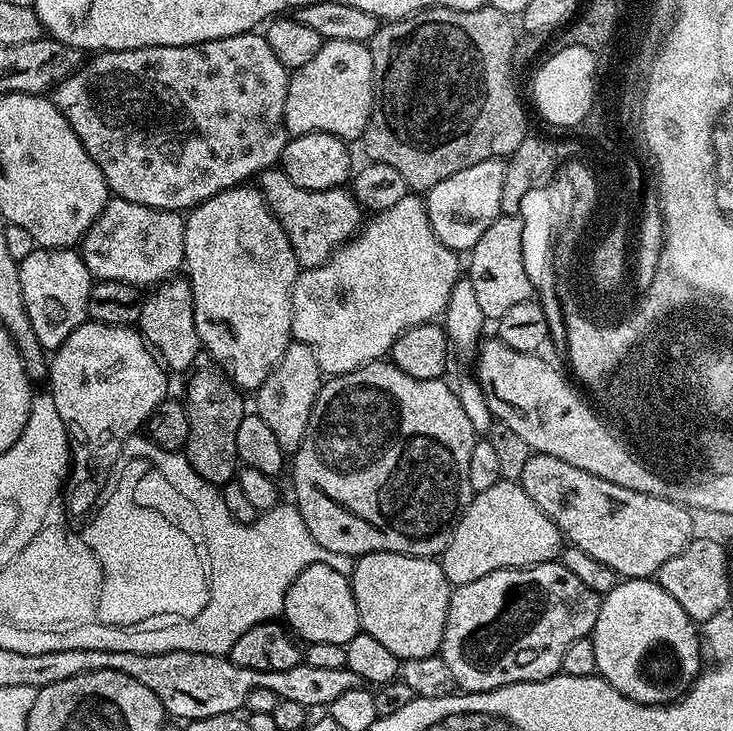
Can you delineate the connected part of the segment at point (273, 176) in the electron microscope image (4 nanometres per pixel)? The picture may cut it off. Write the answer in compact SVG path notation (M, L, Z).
M279 166L267 168L260 173L258 187L268 202L268 208L282 226L301 269L317 268L319 264L325 264L342 244L347 244L355 237L361 227L362 208L347 187L311 192L302 186L294 186L294 182L290 182L284 169Z

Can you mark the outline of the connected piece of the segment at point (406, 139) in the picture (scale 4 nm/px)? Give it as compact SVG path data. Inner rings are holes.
M490 6L475 8L474 10L454 10L453 8L425 8L419 12L413 12L402 20L384 22L377 27L370 41L372 50L372 79L374 81L374 103L372 105L372 117L366 126L362 137L364 152L369 161L386 163L402 174L407 187L412 190L429 190L436 183L450 178L475 163L487 160L499 160L512 155L518 146L529 136L528 116L524 113L524 104L516 93L516 84L512 81L512 55L516 52L516 32L512 29L513 21L502 10L494 10Z

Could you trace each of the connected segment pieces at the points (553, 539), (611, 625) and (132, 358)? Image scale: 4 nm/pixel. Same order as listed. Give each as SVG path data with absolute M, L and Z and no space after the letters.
M502 478L490 486L490 490L482 490L473 495L468 509L452 532L452 541L444 547L439 562L449 584L455 586L474 582L498 568L529 568L531 564L546 564L555 561L561 551L562 533L556 523L533 502L519 482Z
M624 578L614 586L614 590L603 593L598 622L594 622L590 638L594 642L597 673L610 686L614 686L618 694L630 698L636 704L671 704L691 688L702 671L702 636L697 625L686 614L686 610L682 610L682 606L678 606L678 602L674 602L674 598L670 598L663 586L652 578Z
M89 319L87 322L80 324L78 330L74 330L74 334L70 334L70 338L66 338L66 342L62 342L60 348L51 353L46 384L47 387L52 387L49 389L50 395L54 398L54 406L58 406L58 414L62 414L62 422L68 426L69 433L75 439L77 436L78 439L85 440L88 444L114 443L113 445L115 445L117 442L127 441L129 436L139 433L143 429L144 422L154 410L154 406L158 406L169 395L168 379L170 379L170 376L163 363L158 359L147 339L135 327L122 324L100 324L94 319Z

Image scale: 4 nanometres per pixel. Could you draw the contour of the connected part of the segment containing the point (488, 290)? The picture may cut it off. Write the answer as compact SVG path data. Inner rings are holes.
M501 214L470 249L472 261L469 264L467 261L466 276L474 286L474 295L478 297L478 306L482 306L482 314L489 321L497 322L514 306L533 299L534 291L522 260L523 224L520 216Z

